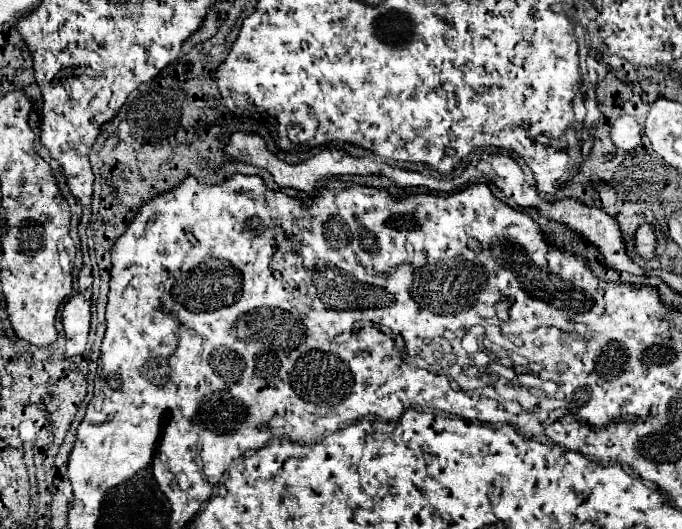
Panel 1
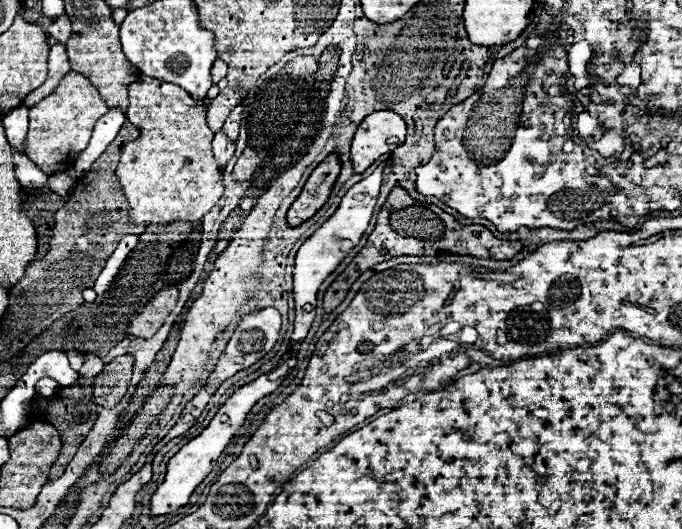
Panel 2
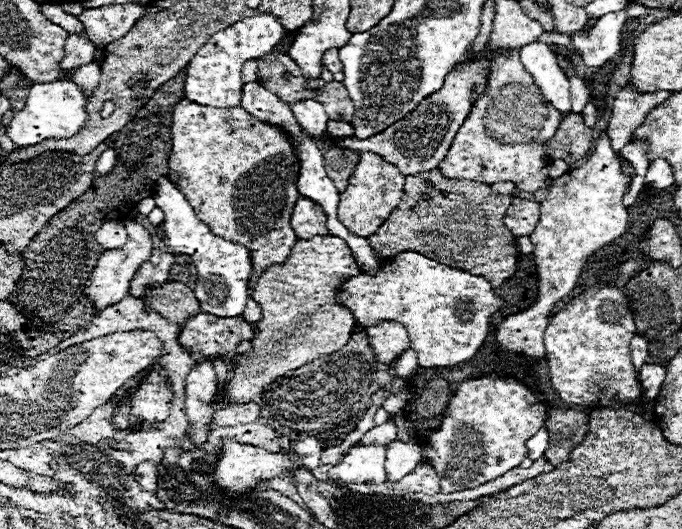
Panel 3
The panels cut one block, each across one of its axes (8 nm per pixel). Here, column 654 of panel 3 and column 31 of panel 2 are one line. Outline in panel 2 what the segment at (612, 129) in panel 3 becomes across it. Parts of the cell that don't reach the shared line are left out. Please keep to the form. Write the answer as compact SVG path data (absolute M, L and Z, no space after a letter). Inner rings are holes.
M52 44L50 56L48 56L48 78L46 78L46 82L44 82L40 88L32 90L32 92L24 98L22 104L30 108L30 106L34 106L36 102L40 102L42 98L46 98L46 96L58 86L60 78L62 78L68 70L70 70L70 64L68 64L68 56L66 56L64 44Z

